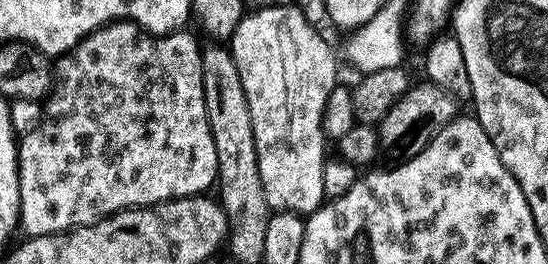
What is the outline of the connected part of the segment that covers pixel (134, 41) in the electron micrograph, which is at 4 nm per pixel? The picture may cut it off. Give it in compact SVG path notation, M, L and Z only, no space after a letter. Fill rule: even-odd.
M120 19L118 21L112 21L109 25L101 25L99 28L95 29L87 37L84 37L82 41L78 41L76 45L71 48L68 53L62 54L54 62L53 65L53 84L51 87L51 92L46 98L45 104L42 106L42 118L34 127L27 129L26 132L22 134L21 140L18 142L17 148L19 151L19 219L21 222L22 232L27 232L26 236L28 238L40 237L41 235L49 235L53 231L66 231L75 228L77 225L93 225L101 217L108 216L113 213L119 213L123 209L134 209L136 207L155 207L158 206L161 201L169 201L176 197L193 197L196 195L203 195L208 192L207 189L216 184L217 178L219 176L219 164L217 163L217 151L213 147L213 135L211 134L211 128L207 122L207 107L205 103L205 91L203 90L203 68L201 67L201 59L203 58L201 52L201 45L198 45L193 38L187 34L187 31L176 31L173 33L168 33L166 35L156 35L153 33L148 33L142 25L136 25L134 21L130 19ZM145 39L147 39L147 55L161 55L161 59L155 63L155 67L145 75L145 79L135 79L135 61L145 53ZM67 181L69 184L75 188L75 193L67 193Z

